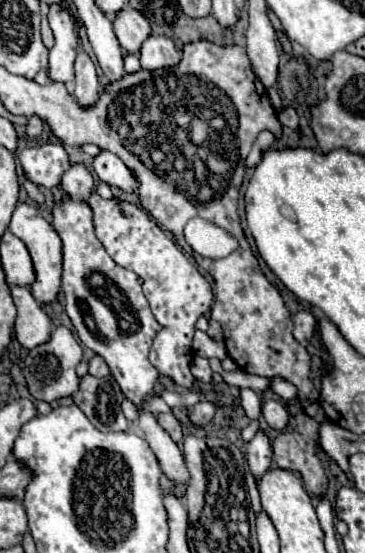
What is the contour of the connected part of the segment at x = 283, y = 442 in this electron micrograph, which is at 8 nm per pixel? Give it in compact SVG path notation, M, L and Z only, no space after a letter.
M302 412L296 414L296 428L294 432L282 432L276 436L274 444L274 460L276 464L282 468L296 468L300 474L302 474L302 480L304 480L304 486L308 490L310 496L322 496L328 488L328 478L326 478L326 472L324 472L324 466L320 462L320 456L316 452L318 448L318 422L304 416Z

